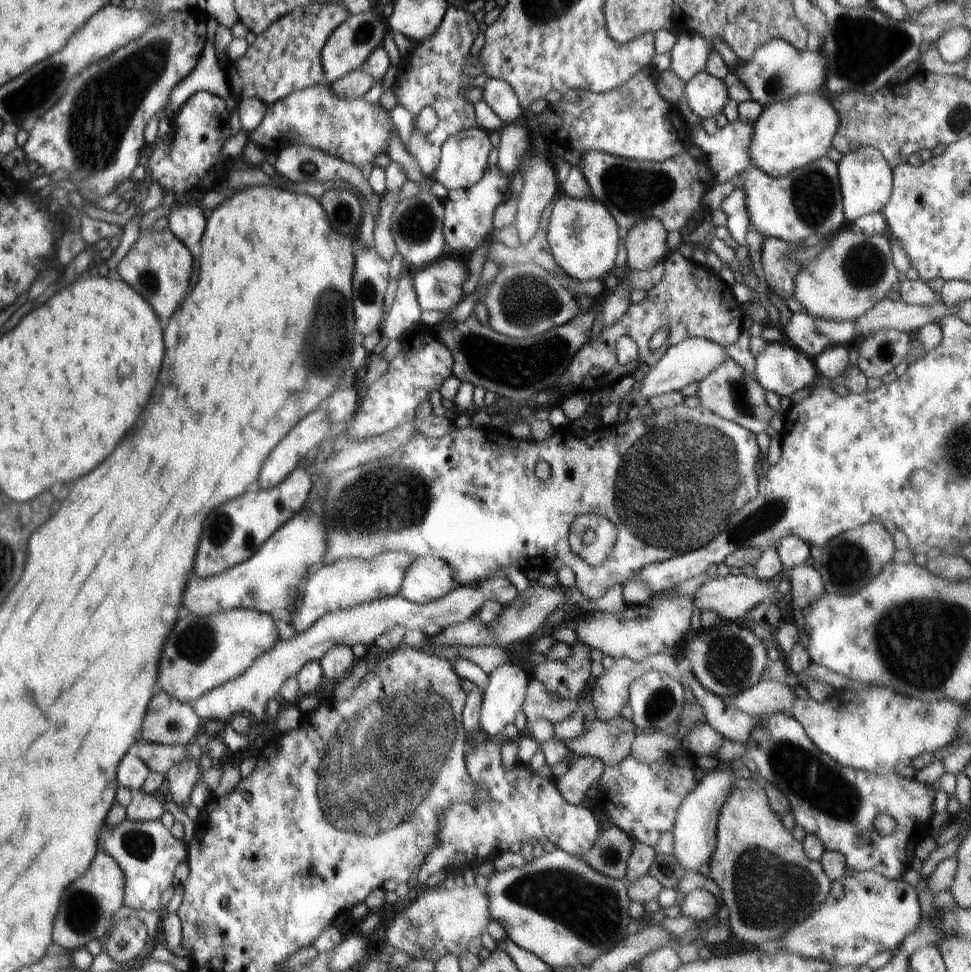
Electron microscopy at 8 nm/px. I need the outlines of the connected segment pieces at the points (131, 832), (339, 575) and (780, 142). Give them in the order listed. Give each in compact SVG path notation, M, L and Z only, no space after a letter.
M124 820L122 824L114 828L105 828L102 831L99 842L100 848L116 860L116 864L127 877L127 890L124 891L124 906L130 907L133 911L162 910L160 898L170 888L177 866L186 862L188 858L188 846L184 841L172 836L162 821L134 822Z
M384 552L372 560L356 558L336 558L334 562L322 564L308 573L306 582L302 583L299 606L292 616L292 628L301 633L325 614L350 608L359 604L398 596L406 570L414 562L414 556L406 552Z
M821 92L796 94L792 98L769 104L763 107L759 117L752 123L754 132L748 148L750 164L774 178L788 176L797 168L827 156L838 124L838 112Z

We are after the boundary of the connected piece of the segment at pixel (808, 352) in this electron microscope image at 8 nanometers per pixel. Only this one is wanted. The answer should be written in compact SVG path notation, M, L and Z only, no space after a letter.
M791 312L788 324L779 327L794 346L811 360L822 354L832 342L816 330L814 317L805 312Z

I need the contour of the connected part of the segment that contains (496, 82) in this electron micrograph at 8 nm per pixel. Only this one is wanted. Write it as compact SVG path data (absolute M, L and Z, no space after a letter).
M489 78L483 88L483 99L488 106L502 119L504 125L516 122L522 114L516 93L504 80Z

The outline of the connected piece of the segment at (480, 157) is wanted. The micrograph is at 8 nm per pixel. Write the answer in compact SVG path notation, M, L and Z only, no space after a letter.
M470 127L453 134L442 144L440 164L435 172L435 180L440 182L449 191L464 190L474 186L482 180L488 165L488 154L493 147L490 143L489 133L482 127Z

